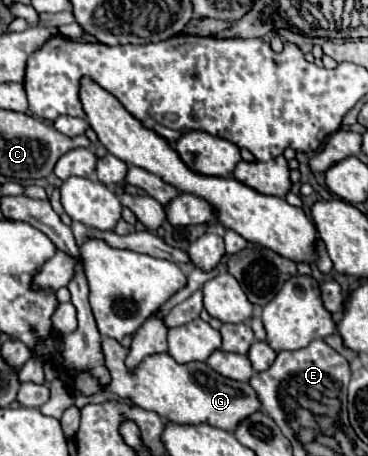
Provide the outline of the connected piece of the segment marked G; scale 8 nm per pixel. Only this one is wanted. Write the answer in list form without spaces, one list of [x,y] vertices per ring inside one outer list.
[[[103,340],[103,354],[107,368],[111,372],[109,392],[119,398],[131,398],[139,408],[153,410],[159,416],[175,422],[175,424],[209,424],[227,432],[235,432],[243,418],[249,418],[257,410],[263,410],[255,390],[251,390],[249,382],[229,380],[209,368],[205,362],[189,362],[177,364],[169,354],[147,356],[135,372],[127,372],[123,360],[127,356],[127,348],[123,348],[117,340]]]

